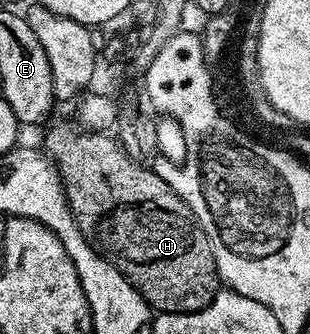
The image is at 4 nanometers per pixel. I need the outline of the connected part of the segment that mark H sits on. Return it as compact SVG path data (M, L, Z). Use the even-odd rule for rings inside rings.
M66 120L53 124L45 129L44 151L58 170L76 226L88 243L102 253L113 268L120 270L120 274L146 299L151 309L159 313L195 312L211 304L220 290L212 242L198 225L198 219L184 198L180 198L180 194L176 194L176 190L172 190L172 186L168 186L168 182L164 182L153 167L145 168L138 164L142 162L130 156L115 137L113 140L113 135L91 132Z

